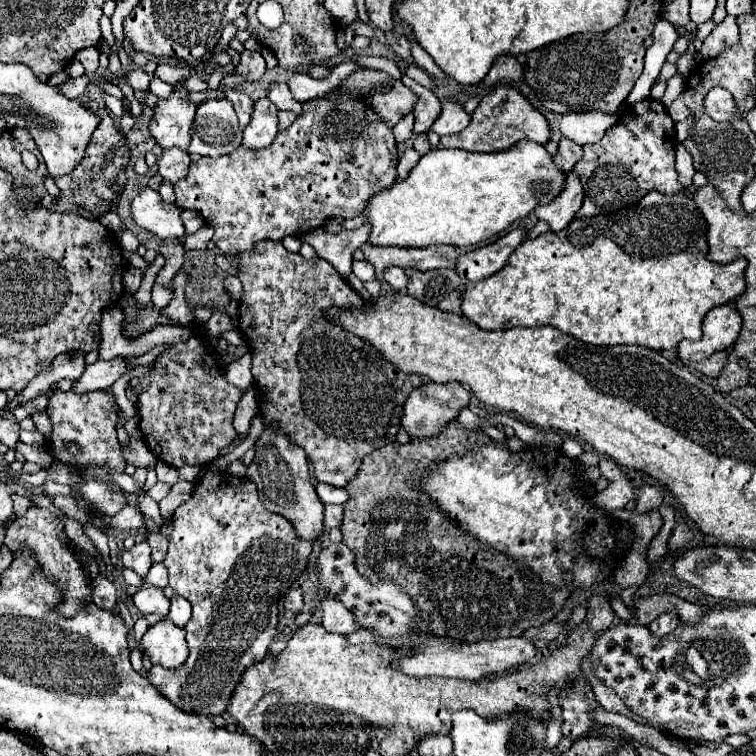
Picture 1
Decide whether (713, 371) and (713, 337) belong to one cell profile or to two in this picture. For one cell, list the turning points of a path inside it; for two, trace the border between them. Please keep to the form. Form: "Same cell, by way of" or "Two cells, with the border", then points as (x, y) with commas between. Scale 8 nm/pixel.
Two cells, with the border (695, 364), (706, 360), (706, 358), (709, 358), (710, 356), (712, 356), (712, 354), (715, 354), (716, 352), (726, 351)

